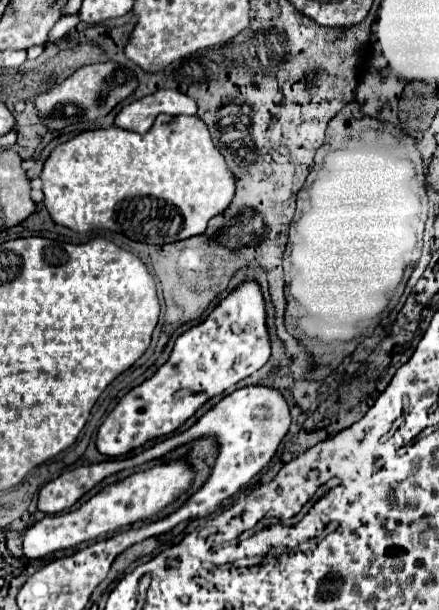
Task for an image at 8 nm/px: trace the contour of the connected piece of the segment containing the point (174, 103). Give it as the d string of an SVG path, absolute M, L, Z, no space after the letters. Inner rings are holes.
M162 89L126 105L118 113L116 125L128 131L146 133L160 113L174 117L174 115L196 115L196 111L198 105L192 97L176 89Z

